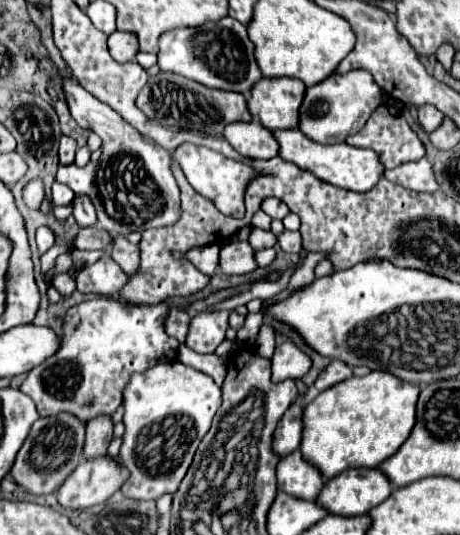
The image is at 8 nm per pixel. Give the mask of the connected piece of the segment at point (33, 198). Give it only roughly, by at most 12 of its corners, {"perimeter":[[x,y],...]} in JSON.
{"perimeter":[[32,179],[22,189],[28,209],[38,209],[44,199],[42,179]]}

